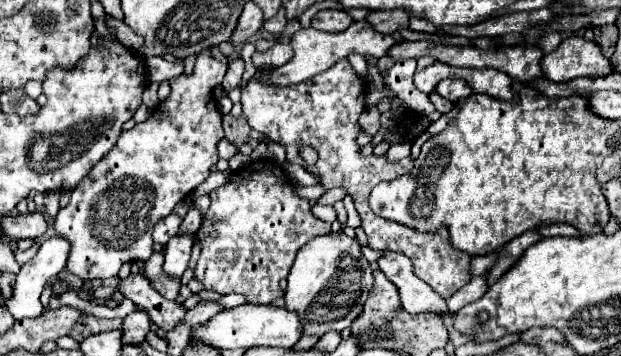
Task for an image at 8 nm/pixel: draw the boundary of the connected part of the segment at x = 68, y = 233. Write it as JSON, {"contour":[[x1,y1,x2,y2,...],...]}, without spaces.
{"contour":[[204,48,204,52,196,56,194,72,190,76,182,74,170,80,170,96,152,110,148,120,136,124,128,132,122,132,116,146,72,190,68,206,60,208,58,216,54,218,54,230,58,236,70,242,66,270,78,276,84,284,96,278,104,280,116,276,124,262,148,260,148,256,152,256,152,228,156,222,168,216,180,200,184,200,208,178,210,166,218,162,216,142,224,138,222,114,218,112,212,90,222,82,226,70,228,64,216,60,210,48]]}

